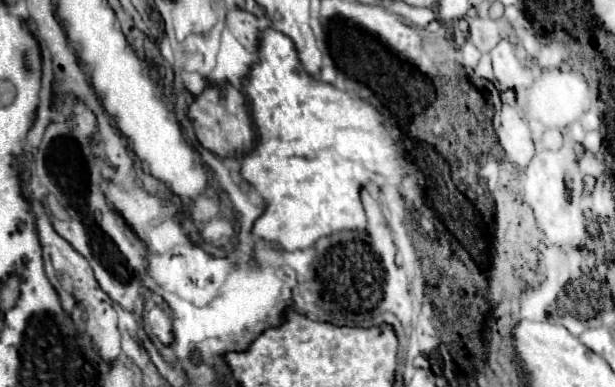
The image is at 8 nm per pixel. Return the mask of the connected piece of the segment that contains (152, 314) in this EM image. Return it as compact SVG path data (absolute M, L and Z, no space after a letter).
M151 309L145 319L149 319L151 327L153 327L153 333L159 337L159 339L167 339L165 343L169 345L173 341L173 333L171 333L171 315L165 311L165 309Z

